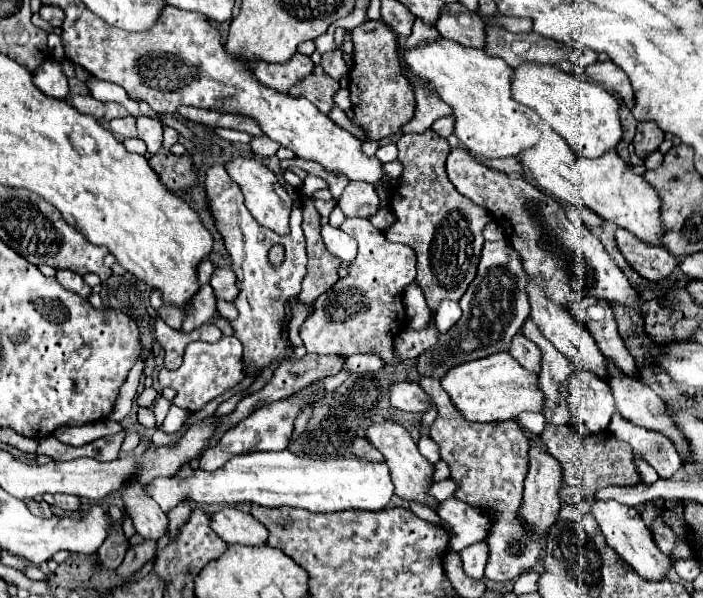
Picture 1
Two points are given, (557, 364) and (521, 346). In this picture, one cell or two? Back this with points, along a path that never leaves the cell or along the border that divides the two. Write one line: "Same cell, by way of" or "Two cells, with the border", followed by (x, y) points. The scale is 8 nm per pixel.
Two cells, with the border (520, 332), (527, 339), (533, 341), (535, 345), (538, 345), (541, 350), (542, 369), (538, 375)

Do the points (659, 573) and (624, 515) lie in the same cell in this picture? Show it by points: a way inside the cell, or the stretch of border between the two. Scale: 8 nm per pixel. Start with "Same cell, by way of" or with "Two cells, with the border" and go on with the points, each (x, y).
Same cell, by way of (654, 569)

